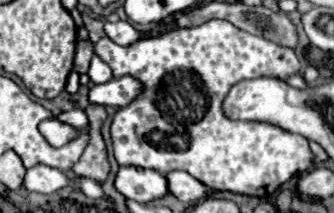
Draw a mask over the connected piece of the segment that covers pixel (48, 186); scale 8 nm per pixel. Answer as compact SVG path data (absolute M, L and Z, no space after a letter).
M36 165L26 169L22 185L34 193L52 193L68 185L68 175L60 169L52 169L46 165Z

